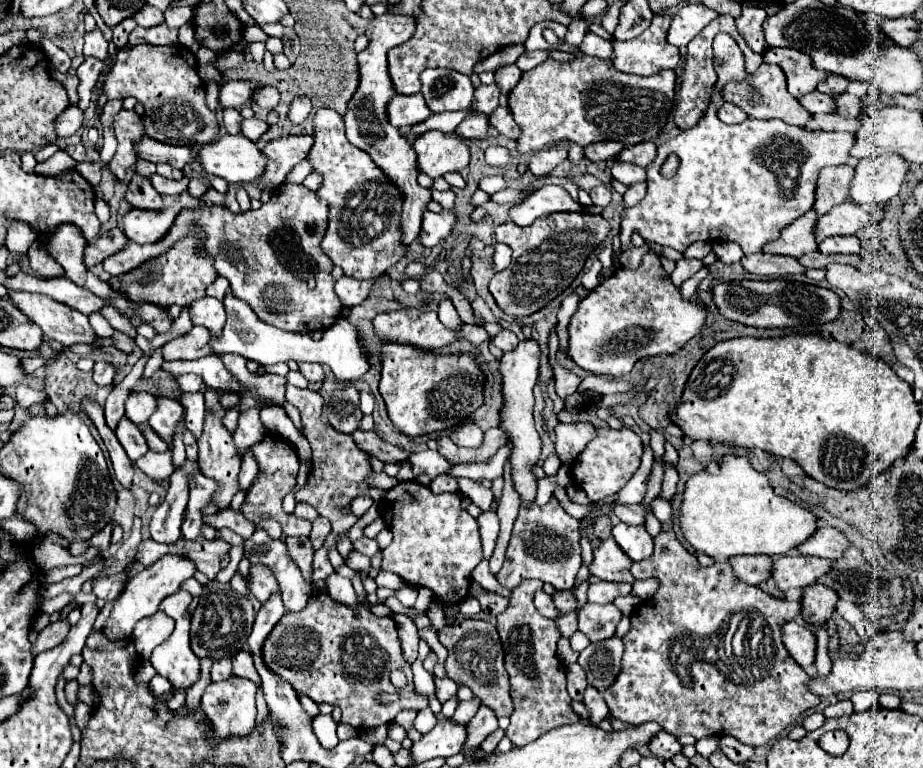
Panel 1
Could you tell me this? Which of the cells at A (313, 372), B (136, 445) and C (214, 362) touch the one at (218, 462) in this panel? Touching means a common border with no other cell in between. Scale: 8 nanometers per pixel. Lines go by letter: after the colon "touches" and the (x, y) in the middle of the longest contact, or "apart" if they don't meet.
A: apart
B: apart
C: touches (216, 389)

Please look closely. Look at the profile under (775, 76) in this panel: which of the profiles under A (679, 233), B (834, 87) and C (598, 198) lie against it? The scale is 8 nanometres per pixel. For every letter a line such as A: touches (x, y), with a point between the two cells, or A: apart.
A: touches (777, 119)
B: apart
C: apart

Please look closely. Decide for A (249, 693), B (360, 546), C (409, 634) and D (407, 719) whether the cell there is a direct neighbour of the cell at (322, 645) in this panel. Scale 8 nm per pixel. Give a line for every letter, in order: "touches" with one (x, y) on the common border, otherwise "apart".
A: apart
B: apart
C: touches (400, 642)
D: touches (404, 709)

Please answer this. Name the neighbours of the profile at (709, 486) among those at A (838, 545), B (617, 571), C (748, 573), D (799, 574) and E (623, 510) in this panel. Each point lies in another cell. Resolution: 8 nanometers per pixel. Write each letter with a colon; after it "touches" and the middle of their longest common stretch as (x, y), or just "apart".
A: touches (807, 538)
B: apart
C: touches (749, 554)
D: touches (783, 554)
E: apart

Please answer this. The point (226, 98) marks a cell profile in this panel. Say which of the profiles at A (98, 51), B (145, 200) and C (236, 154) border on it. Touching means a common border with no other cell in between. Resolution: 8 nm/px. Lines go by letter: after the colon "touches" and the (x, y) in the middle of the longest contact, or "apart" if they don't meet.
A: apart
B: apart
C: apart

